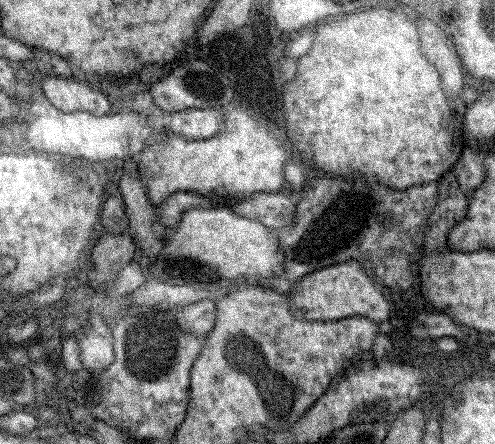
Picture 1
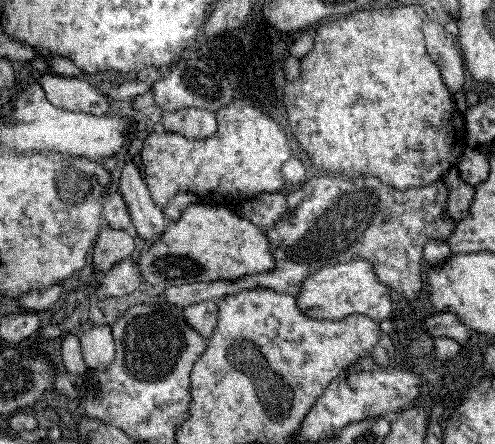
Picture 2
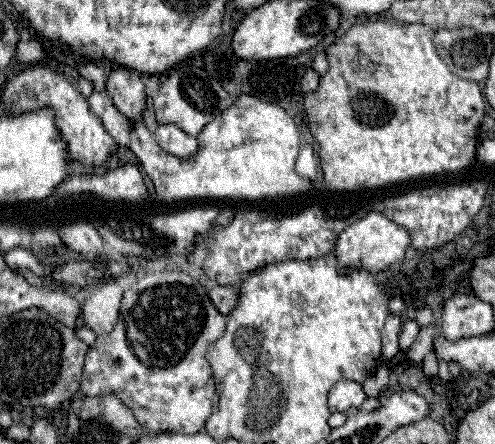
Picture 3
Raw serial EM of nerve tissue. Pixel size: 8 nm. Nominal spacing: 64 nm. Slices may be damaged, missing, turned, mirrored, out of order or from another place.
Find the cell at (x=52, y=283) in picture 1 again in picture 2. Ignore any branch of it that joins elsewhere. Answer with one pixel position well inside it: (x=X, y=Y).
(x=43, y=300)

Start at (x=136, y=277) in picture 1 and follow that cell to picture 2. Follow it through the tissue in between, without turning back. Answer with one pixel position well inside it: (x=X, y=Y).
(x=121, y=281)

